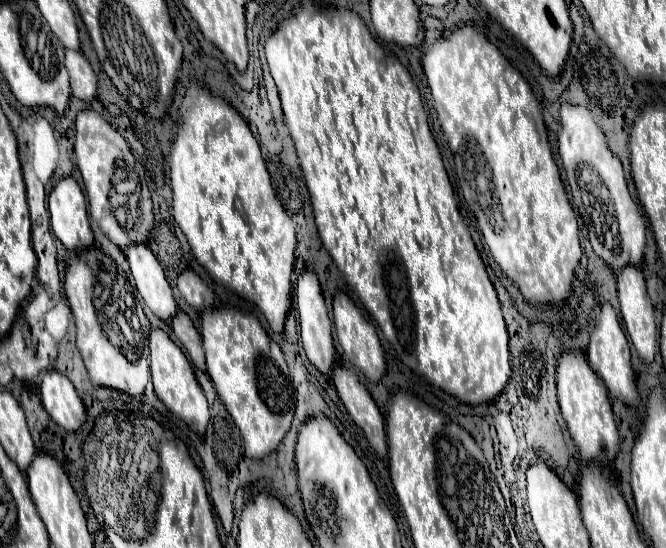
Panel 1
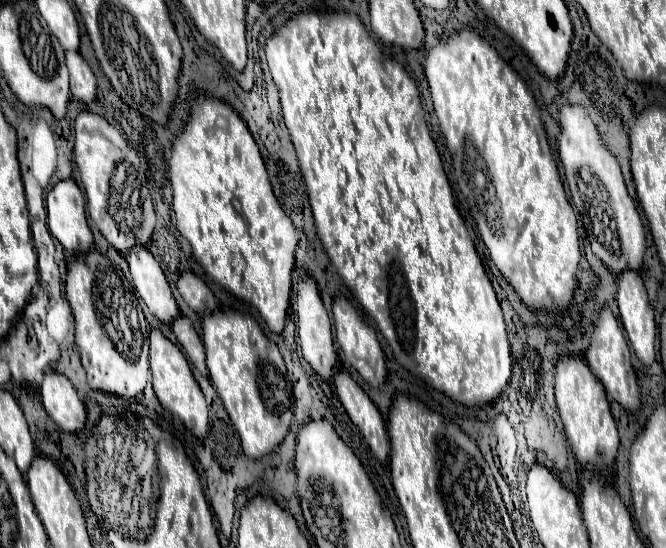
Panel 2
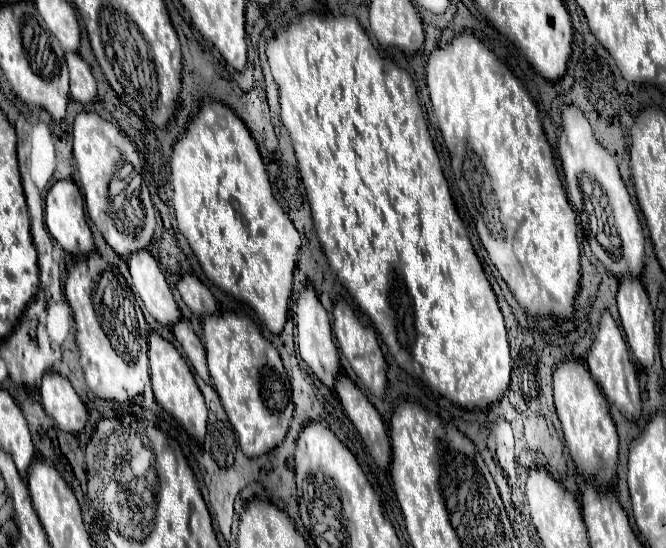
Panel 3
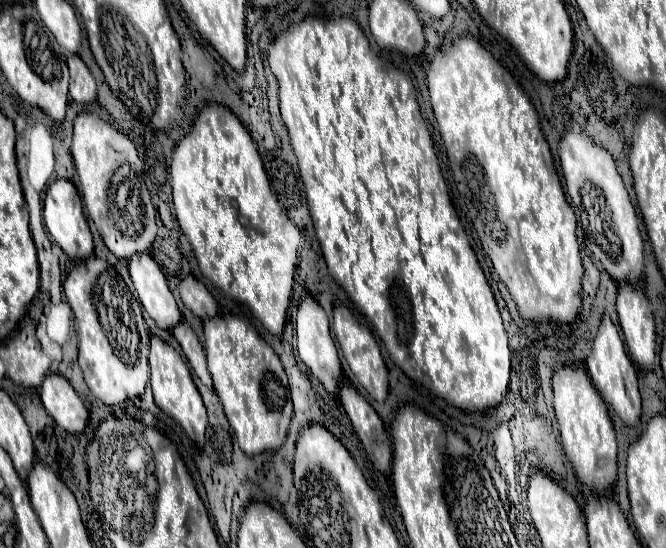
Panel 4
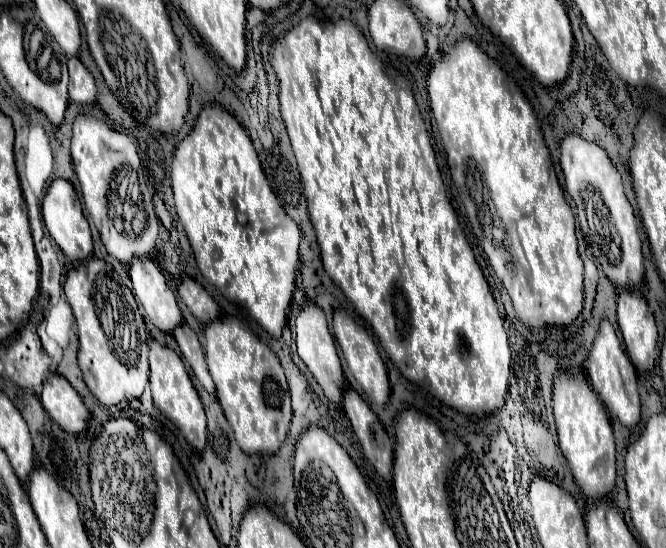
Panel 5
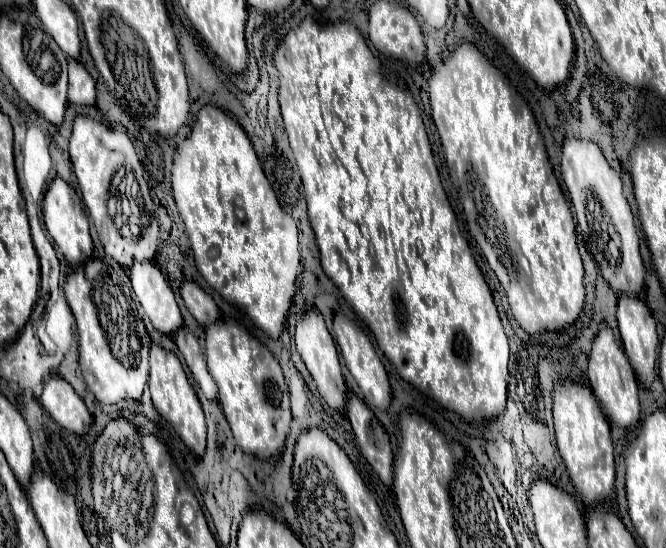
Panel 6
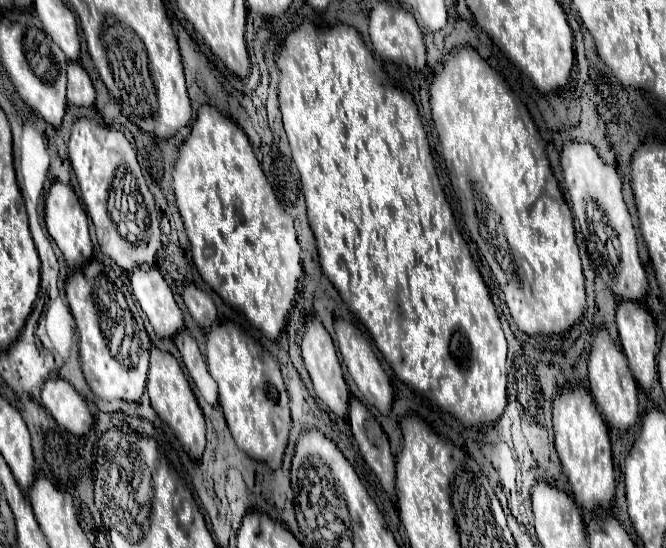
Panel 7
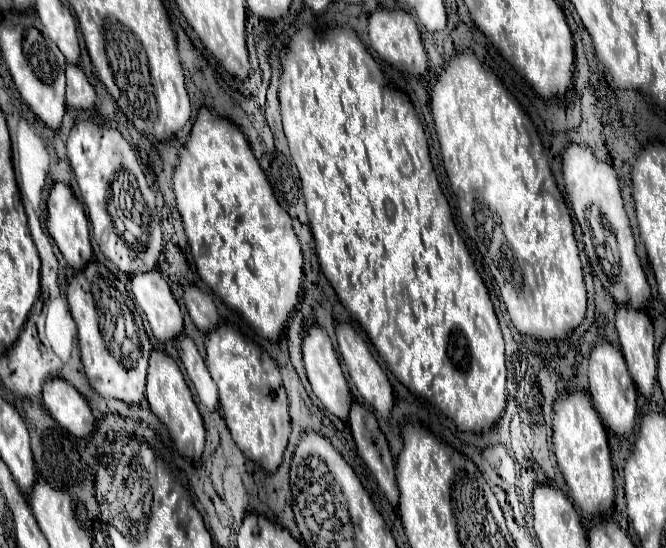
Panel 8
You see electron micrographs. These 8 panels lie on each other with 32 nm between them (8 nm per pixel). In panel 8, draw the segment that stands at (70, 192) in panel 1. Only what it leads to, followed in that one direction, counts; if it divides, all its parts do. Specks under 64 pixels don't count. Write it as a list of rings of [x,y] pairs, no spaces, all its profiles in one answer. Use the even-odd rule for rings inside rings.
[[[54,184],[46,202],[48,210],[48,232],[54,238],[56,246],[60,248],[66,264],[74,270],[82,270],[92,260],[92,244],[90,244],[90,230],[88,230],[88,218],[84,214],[82,204],[76,200],[74,192],[66,184]]]

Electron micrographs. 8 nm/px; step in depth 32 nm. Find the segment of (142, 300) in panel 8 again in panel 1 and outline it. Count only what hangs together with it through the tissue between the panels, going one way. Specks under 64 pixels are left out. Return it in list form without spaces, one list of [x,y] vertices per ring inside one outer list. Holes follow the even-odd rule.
[[[134,244],[124,250],[126,260],[130,262],[130,272],[134,276],[136,290],[144,298],[146,306],[164,322],[172,320],[178,312],[178,306],[172,298],[172,288],[166,280],[166,274],[146,244]]]

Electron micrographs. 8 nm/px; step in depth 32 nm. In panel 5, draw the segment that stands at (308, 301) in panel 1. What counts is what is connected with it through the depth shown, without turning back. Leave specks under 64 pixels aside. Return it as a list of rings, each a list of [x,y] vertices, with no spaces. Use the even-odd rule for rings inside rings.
[[[306,304],[302,308],[302,312],[298,312],[298,318],[296,318],[296,346],[298,346],[298,356],[304,360],[304,364],[308,366],[308,370],[312,372],[316,382],[320,384],[326,400],[330,404],[336,404],[336,406],[342,404],[342,396],[344,396],[346,388],[344,388],[340,358],[338,358],[338,352],[336,352],[336,346],[334,346],[334,338],[328,332],[326,316],[316,304]]]

